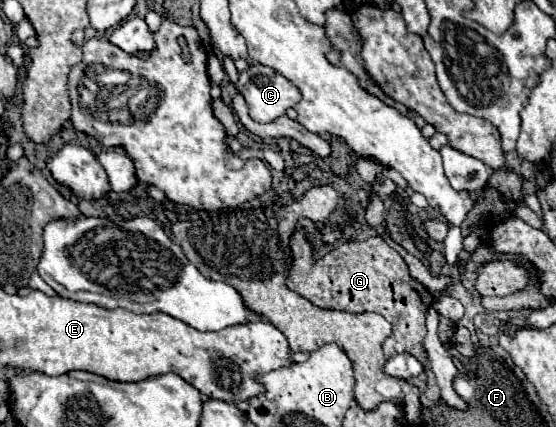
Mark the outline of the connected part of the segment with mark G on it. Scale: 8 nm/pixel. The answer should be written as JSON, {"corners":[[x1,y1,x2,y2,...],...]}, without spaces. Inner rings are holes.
{"corners":[[296,230,292,240,292,270,288,288,306,296,320,308,344,310,344,312,378,312,392,324,392,334,384,340,384,352,388,358,398,354,412,354,418,360,426,360,424,336,426,336,426,310,432,306,432,294,410,276,402,256,390,248,380,236,364,242,344,242,320,259,314,258,312,244,304,230]]}

